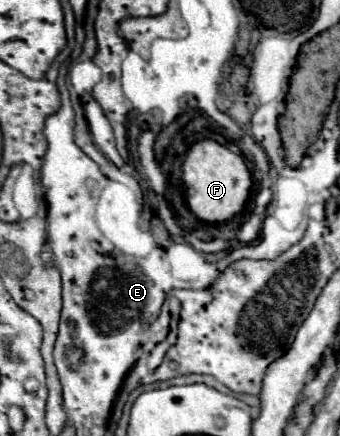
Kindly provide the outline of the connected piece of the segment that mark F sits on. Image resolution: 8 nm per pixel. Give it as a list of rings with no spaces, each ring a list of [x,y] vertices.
[[[215,140],[197,142],[183,162],[183,184],[185,200],[189,210],[207,224],[219,224],[231,220],[237,212],[242,212],[252,188],[252,174],[245,168],[243,160],[229,148],[217,144]]]

